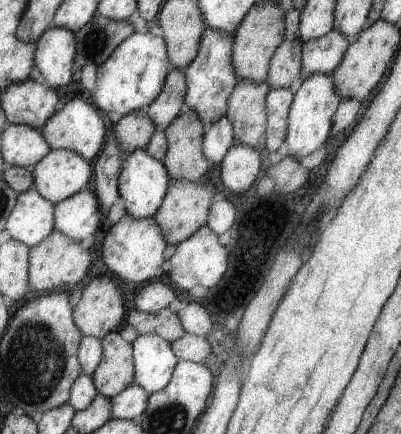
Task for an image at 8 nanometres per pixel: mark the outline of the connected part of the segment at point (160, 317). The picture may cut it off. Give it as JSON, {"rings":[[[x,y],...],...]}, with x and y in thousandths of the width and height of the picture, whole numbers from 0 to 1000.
{"rings":[[[424,705],[384,724],[369,724],[342,712],[322,719],[322,749],[332,749],[347,772],[387,770],[431,790],[464,770],[449,728]]]}

